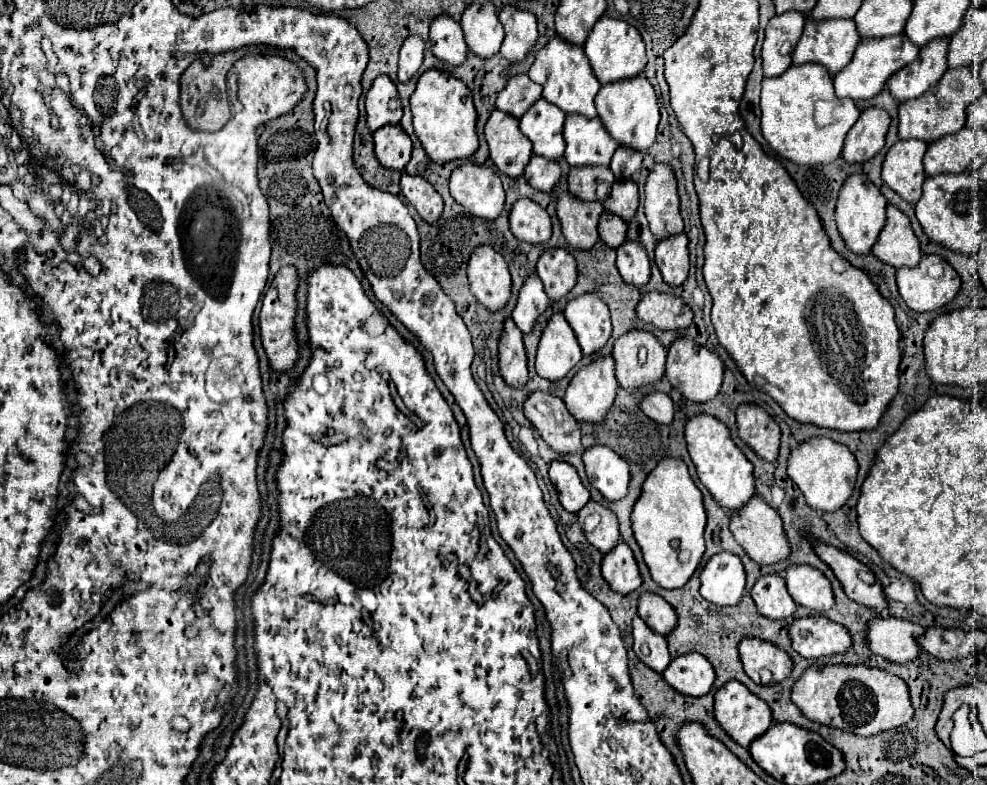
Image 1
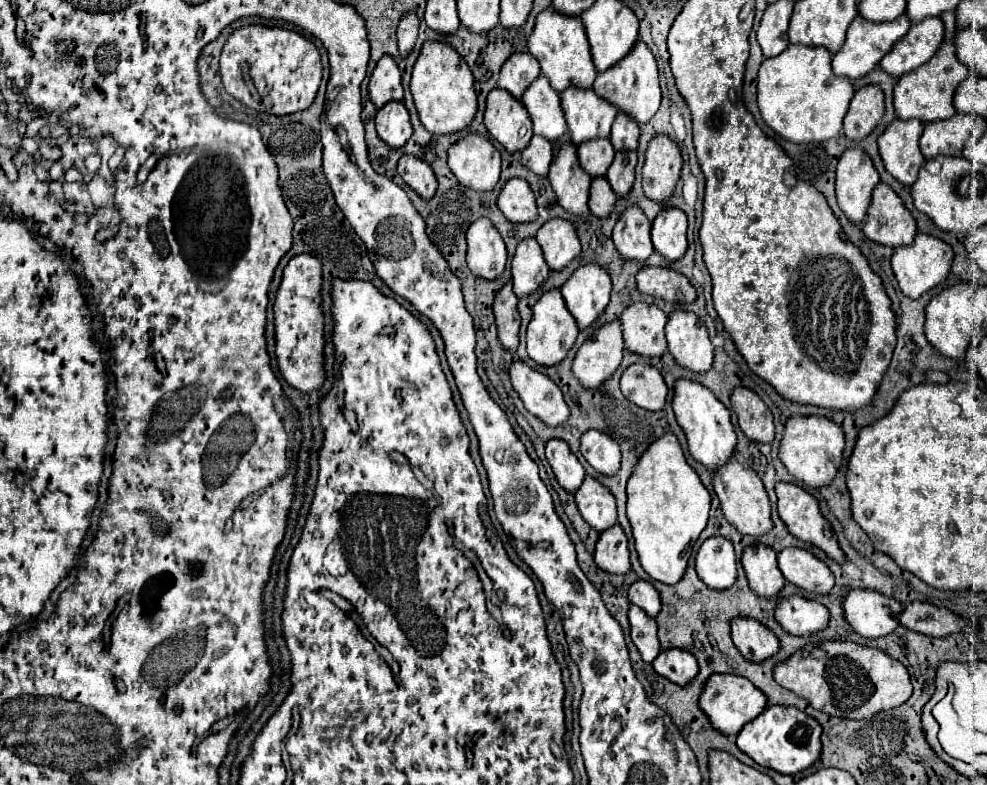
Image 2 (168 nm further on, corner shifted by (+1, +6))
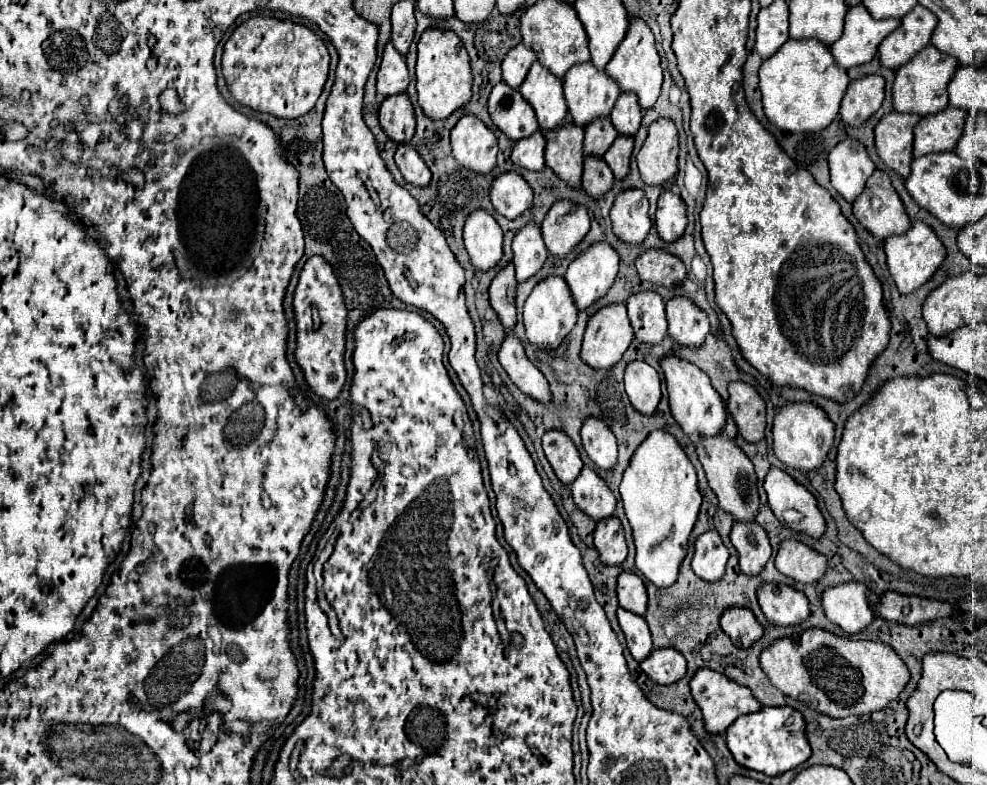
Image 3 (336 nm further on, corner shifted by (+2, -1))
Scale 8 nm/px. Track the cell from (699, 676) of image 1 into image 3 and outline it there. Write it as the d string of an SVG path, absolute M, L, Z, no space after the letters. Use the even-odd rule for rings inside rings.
M655 649L643 663L643 673L659 685L673 685L687 673L687 661L677 649Z

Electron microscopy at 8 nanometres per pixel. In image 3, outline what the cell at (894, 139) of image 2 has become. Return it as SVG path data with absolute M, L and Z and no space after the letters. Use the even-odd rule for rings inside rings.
M889 113L875 127L875 147L881 161L901 179L907 179L913 163L913 127L917 115Z

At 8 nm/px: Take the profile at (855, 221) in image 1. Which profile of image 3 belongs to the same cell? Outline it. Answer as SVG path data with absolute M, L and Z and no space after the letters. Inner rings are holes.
M845 139L833 149L833 153L829 153L829 171L831 185L847 203L853 203L863 193L875 165L869 159L863 143Z

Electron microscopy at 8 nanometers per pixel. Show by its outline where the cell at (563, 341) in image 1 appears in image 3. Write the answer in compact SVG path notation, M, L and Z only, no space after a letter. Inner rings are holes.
M547 277L531 291L523 309L523 323L527 341L537 351L551 353L565 341L577 323L577 307L573 305L573 297L569 297L569 287L565 285L563 277Z

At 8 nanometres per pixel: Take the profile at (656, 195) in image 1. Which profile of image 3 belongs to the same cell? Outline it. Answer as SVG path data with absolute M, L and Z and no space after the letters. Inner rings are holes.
M655 121L637 155L637 165L645 185L661 187L677 175L677 149L677 129L673 121Z

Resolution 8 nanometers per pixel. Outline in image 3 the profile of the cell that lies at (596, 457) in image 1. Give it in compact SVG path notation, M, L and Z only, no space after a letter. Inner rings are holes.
M589 417L581 429L583 449L589 459L603 471L609 471L617 463L617 439L611 429L595 417Z

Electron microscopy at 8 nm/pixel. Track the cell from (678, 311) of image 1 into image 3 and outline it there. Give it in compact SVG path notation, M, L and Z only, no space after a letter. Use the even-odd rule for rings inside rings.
M651 249L647 253L641 253L635 261L635 267L643 281L649 281L653 285L663 285L663 287L679 285L687 277L685 265L677 257L665 251Z

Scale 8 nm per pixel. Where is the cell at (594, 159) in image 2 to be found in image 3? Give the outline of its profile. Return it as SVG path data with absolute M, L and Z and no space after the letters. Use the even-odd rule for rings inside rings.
M593 121L589 129L585 129L585 143L583 143L583 153L585 157L603 157L607 149L613 145L617 137L617 131L613 129L611 121Z

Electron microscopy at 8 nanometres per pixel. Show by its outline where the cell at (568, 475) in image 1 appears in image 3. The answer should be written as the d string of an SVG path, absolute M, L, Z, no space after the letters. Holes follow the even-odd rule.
M547 431L543 435L543 451L561 483L571 485L579 477L583 463L577 447L563 431Z

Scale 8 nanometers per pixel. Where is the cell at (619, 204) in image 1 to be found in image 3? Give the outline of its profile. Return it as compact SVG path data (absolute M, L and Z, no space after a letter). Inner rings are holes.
M617 137L613 147L605 153L605 163L609 165L617 181L625 179L629 173L631 151L633 151L633 137Z

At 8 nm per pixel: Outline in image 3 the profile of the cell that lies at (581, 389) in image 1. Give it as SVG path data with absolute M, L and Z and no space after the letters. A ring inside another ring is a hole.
M607 305L587 323L583 335L581 361L591 369L611 369L617 365L633 341L625 305Z

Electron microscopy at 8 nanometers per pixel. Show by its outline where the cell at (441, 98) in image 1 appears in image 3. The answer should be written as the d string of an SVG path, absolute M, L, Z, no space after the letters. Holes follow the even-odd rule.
M427 29L417 43L417 95L423 113L433 119L447 119L471 99L471 67L469 55L455 33L441 29Z

